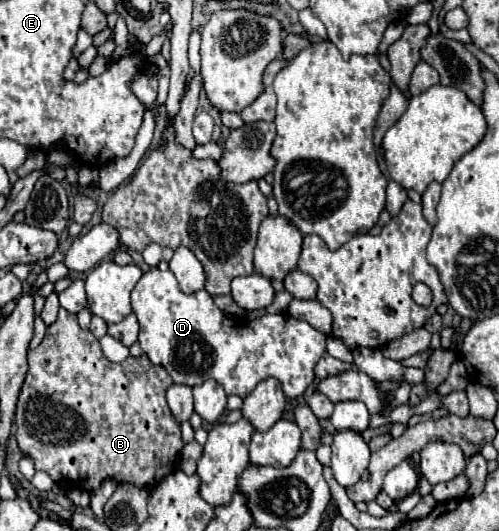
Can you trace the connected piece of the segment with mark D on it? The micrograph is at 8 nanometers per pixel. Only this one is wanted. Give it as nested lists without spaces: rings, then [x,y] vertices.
[[[151,268],[141,276],[137,286],[131,292],[131,306],[135,316],[139,318],[139,346],[149,356],[153,364],[161,364],[171,374],[173,382],[195,386],[205,382],[207,378],[215,378],[221,382],[227,394],[237,394],[241,398],[249,396],[251,390],[265,378],[273,376],[279,378],[283,384],[283,392],[287,398],[297,400],[307,386],[313,384],[315,374],[313,366],[317,364],[317,358],[325,352],[325,334],[311,328],[305,320],[295,320],[289,314],[265,314],[255,320],[255,330],[251,328],[249,320],[227,318],[213,302],[213,298],[205,292],[193,292],[185,294],[177,286],[177,278],[173,272],[161,272],[159,268]]]

